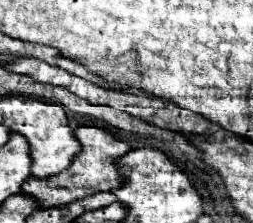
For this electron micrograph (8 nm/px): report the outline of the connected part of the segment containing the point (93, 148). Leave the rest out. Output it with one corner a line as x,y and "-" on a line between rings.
78,127
76,137
82,145
82,153
74,159
70,169
46,179
30,177
26,185
22,185
22,191
38,197
38,201
42,201
44,207
62,207
72,201
84,199
88,195
96,195
100,191
112,191
118,185
124,185
124,175
122,169
118,167
118,159
130,151
130,145
116,139
106,129
100,127

